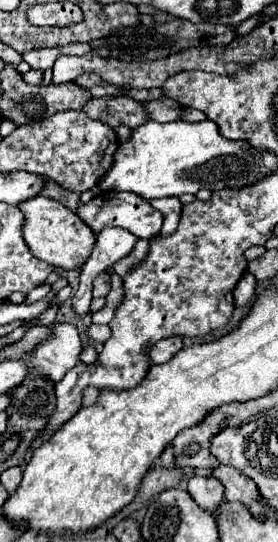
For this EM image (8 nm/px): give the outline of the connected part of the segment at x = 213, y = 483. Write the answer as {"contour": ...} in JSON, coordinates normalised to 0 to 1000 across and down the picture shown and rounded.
{"contour":[[[698,878],[698,882],[683,882],[676,908],[712,926],[712,934],[748,941],[755,948],[777,948],[784,934],[799,934],[799,926],[813,926],[806,897],[763,878],[741,878],[741,882]]]}

